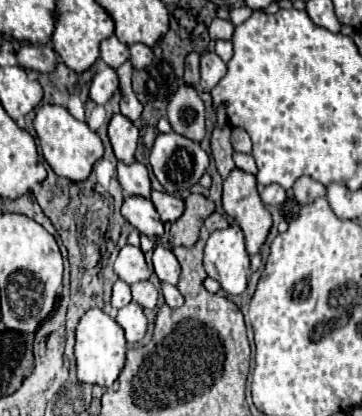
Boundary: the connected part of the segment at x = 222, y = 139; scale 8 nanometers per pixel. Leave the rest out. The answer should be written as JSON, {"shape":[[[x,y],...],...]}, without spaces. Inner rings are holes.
{"shape":[[[222,126],[222,128],[214,128],[212,132],[212,156],[216,160],[216,168],[220,172],[222,178],[226,178],[226,174],[234,168],[234,160],[232,160],[232,144],[230,144],[230,126]]]}

